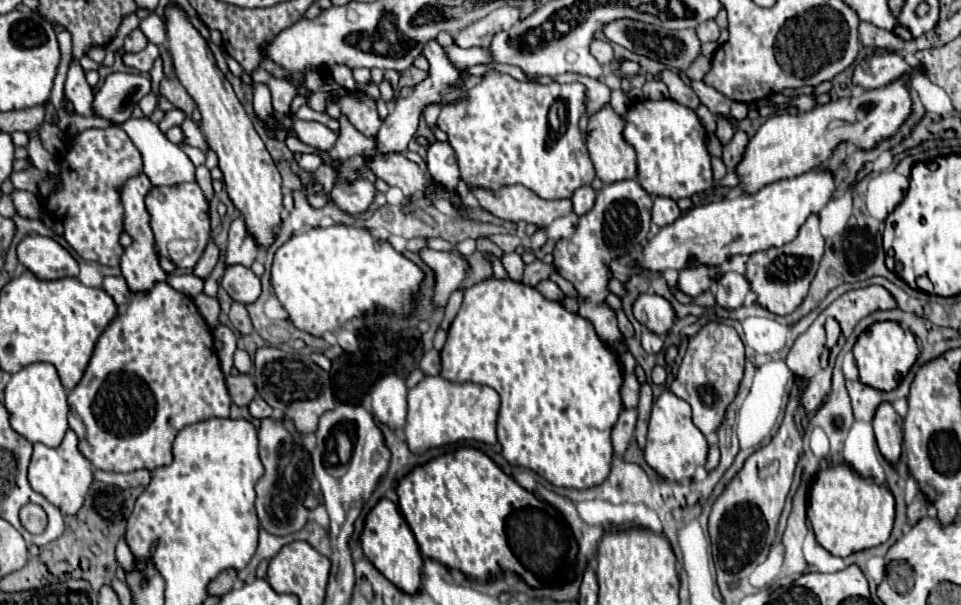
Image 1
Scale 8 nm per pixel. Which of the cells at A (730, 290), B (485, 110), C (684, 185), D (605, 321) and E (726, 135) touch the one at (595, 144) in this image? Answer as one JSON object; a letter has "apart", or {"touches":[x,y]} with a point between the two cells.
{"A":"apart","B":{"touches":[590,159]},"C":{"touches":[631,145]},"D":{"touches":[619,180]},"E":"apart"}

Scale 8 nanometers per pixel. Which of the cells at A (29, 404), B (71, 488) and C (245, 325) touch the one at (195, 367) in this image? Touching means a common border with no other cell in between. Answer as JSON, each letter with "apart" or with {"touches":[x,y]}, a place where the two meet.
{"A":{"touches":[68,401]},"B":{"touches":[90,462]},"C":"apart"}

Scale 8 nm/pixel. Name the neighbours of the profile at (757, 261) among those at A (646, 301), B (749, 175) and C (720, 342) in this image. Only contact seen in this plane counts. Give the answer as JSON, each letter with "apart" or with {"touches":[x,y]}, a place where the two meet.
{"A":"apart","B":"apart","C":"apart"}

